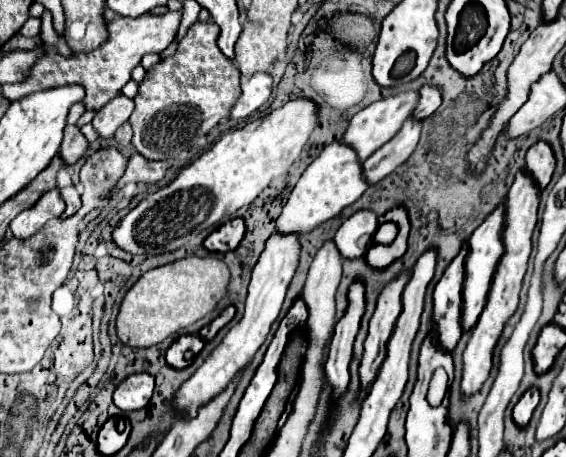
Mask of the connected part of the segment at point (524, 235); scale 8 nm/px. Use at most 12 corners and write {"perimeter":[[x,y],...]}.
{"perimeter":[[518,171],[504,211],[504,253],[464,349],[474,395],[518,307],[540,191]]}

